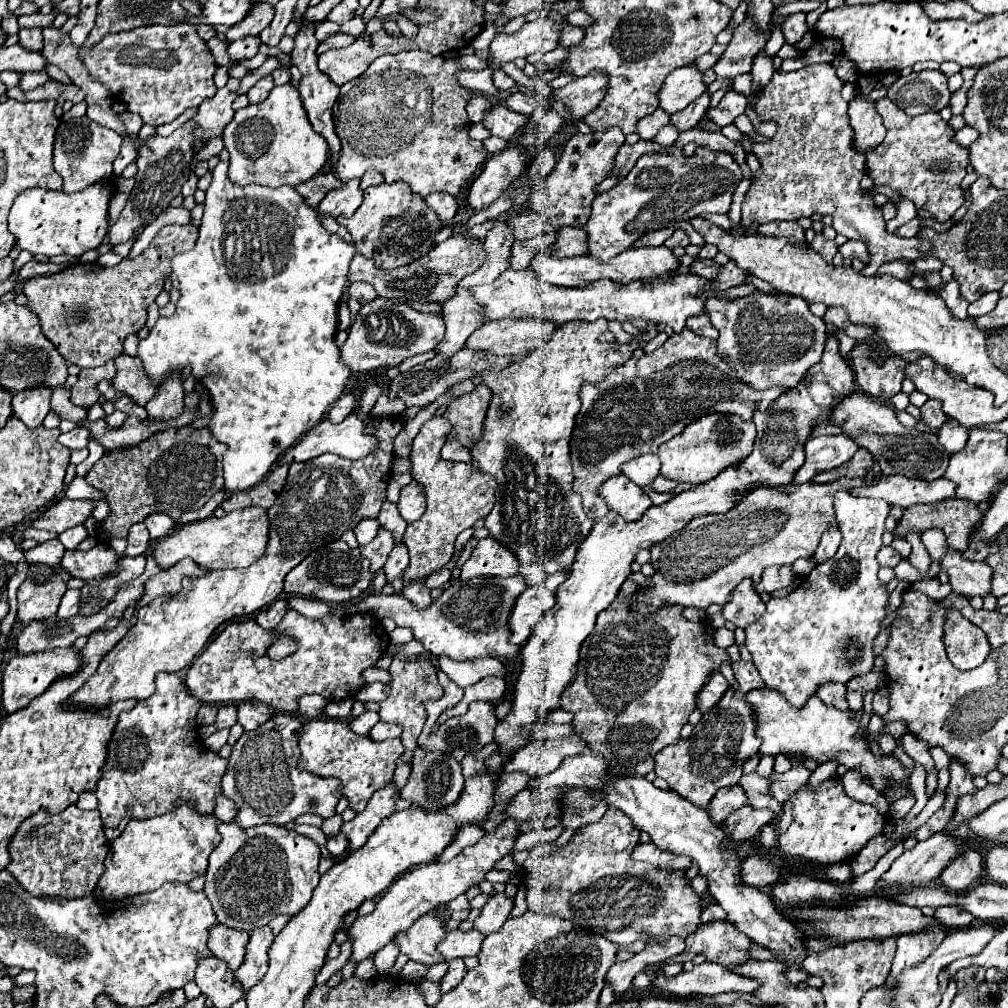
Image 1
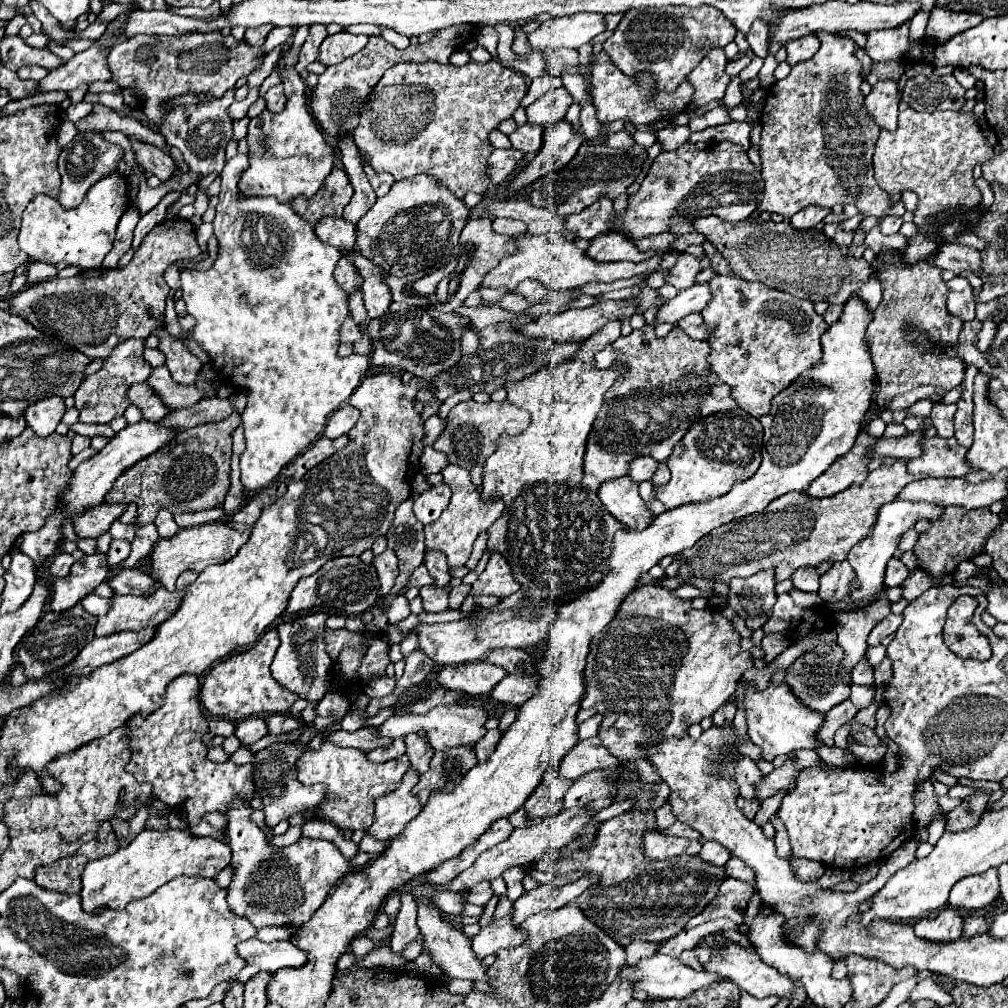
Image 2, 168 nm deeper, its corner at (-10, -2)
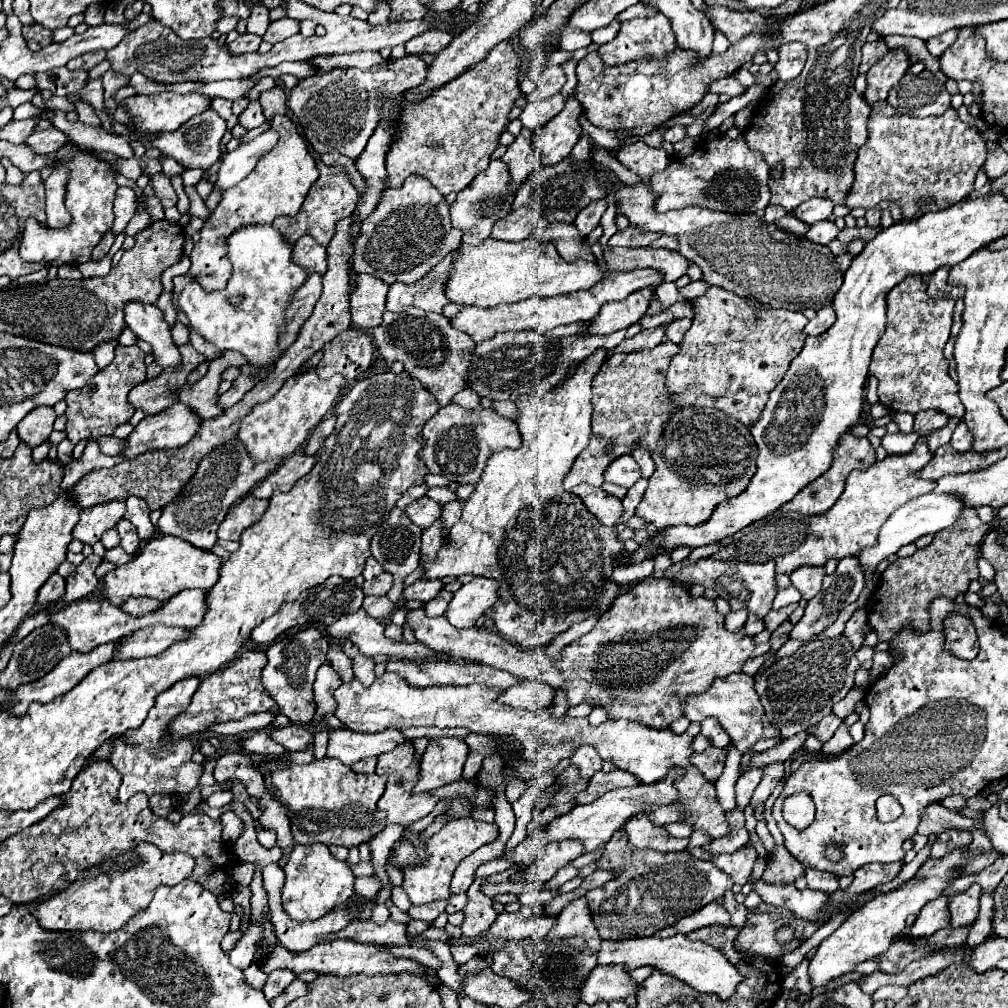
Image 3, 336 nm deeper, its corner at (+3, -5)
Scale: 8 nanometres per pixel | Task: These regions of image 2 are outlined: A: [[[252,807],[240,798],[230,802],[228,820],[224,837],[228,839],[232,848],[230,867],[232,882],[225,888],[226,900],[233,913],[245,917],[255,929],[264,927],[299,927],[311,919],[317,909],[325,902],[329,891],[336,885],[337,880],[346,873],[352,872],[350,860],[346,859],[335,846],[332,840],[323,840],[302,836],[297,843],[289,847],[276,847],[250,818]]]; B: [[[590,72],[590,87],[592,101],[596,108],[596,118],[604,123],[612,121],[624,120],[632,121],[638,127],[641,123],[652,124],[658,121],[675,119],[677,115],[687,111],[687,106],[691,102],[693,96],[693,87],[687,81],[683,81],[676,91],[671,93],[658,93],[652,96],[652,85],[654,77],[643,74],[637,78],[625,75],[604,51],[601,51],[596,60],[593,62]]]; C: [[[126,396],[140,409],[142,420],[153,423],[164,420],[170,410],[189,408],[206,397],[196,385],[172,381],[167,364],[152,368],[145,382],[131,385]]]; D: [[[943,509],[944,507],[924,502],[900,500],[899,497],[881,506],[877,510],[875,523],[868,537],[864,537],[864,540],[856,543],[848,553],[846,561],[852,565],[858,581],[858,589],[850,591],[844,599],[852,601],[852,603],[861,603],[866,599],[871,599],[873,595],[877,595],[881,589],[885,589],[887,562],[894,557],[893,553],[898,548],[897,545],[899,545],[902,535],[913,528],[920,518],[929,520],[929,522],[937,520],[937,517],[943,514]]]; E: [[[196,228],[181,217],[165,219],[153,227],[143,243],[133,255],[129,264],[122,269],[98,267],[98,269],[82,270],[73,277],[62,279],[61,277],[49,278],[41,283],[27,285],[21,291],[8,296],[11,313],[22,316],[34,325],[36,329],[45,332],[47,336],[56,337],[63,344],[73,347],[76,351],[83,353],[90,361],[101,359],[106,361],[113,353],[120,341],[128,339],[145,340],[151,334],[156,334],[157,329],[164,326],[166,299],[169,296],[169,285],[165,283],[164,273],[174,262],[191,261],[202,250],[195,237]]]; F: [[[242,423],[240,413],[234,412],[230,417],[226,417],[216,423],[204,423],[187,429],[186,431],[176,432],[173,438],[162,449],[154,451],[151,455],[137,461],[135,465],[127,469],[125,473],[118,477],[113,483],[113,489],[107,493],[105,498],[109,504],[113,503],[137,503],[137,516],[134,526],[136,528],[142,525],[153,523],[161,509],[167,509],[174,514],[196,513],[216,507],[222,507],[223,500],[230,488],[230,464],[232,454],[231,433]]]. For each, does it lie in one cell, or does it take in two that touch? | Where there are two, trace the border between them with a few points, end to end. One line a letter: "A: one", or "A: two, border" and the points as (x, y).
A: one
B: one
C: two, border (145, 382), (157, 396), (169, 410)
D: one
E: one
F: one

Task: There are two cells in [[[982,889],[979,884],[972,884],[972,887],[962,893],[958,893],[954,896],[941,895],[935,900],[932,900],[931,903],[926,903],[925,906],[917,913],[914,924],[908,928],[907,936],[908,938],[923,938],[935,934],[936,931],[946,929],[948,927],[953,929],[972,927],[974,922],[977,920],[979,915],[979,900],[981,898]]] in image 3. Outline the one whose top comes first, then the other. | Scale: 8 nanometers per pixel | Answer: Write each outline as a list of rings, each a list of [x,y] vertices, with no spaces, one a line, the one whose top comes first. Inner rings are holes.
[[[979,884],[962,893],[950,896],[949,910],[951,915],[950,928],[972,927],[979,915],[979,900],[982,889]]]
[[[946,895],[938,896],[931,903],[926,903],[925,906],[917,913],[914,924],[908,928],[908,938],[923,938],[935,934],[950,927],[950,897]]]

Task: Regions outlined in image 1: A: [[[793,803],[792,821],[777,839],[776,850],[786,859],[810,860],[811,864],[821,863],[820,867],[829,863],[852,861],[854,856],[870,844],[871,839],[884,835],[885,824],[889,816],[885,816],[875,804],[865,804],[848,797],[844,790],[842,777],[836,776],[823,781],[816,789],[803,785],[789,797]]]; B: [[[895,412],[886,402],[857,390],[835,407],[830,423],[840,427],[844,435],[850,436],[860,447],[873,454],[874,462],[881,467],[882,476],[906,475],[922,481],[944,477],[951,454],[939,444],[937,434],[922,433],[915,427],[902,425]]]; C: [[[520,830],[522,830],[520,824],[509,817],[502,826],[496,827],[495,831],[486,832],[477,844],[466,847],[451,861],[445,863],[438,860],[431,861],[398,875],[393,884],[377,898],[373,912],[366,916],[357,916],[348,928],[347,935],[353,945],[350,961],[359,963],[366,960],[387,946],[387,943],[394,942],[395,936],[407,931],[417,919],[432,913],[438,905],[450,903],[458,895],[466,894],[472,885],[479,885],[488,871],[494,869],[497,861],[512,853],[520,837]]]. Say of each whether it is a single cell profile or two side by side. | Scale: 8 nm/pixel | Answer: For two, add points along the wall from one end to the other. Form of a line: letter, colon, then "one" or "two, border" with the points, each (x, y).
A: one
B: one
C: one

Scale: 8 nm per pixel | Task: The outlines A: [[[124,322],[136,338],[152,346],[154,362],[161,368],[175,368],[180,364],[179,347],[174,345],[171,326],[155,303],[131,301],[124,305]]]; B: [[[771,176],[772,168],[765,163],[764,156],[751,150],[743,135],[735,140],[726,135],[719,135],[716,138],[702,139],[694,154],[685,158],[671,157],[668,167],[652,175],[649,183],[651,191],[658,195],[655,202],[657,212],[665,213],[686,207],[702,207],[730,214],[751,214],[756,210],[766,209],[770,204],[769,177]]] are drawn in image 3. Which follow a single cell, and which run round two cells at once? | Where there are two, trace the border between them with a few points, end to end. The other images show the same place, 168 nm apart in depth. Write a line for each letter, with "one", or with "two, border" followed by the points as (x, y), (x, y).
A: one
B: one

